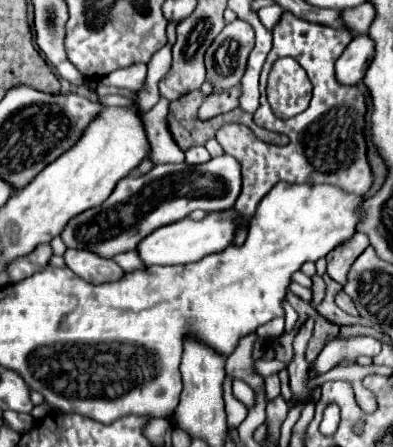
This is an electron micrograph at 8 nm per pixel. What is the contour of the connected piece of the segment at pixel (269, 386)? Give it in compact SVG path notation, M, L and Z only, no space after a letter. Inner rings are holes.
M268 376L266 378L266 400L274 400L280 396L280 380L278 376Z

